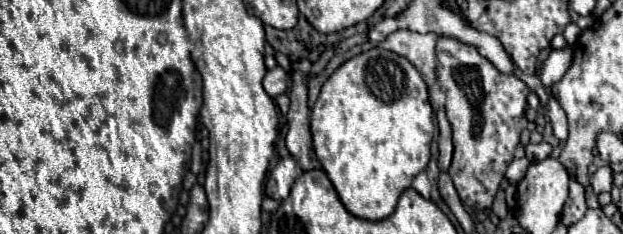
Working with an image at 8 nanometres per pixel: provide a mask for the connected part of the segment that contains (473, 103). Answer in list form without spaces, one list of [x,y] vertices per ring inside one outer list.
[[[441,37],[437,41],[437,79],[439,79],[439,87],[447,95],[445,111],[453,127],[455,149],[453,149],[453,163],[449,167],[449,175],[465,205],[479,209],[479,211],[489,209],[505,177],[505,169],[513,161],[513,151],[519,143],[519,135],[527,127],[525,105],[527,105],[529,89],[517,77],[499,73],[483,55],[479,55],[475,47],[463,45],[461,41],[447,39],[447,37]]]

